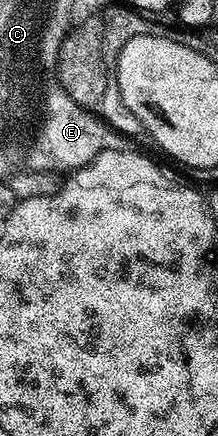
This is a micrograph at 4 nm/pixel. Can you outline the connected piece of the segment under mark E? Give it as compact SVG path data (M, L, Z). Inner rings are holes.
M54 89L54 93L50 93L50 117L46 117L46 129L42 129L42 137L38 137L38 145L34 145L34 153L30 153L30 165L38 165L38 171L49 173L62 169L73 171L104 151L127 148L127 138L106 124L102 117L90 114L87 106L77 105L69 95L62 97L65 90L58 91Z

